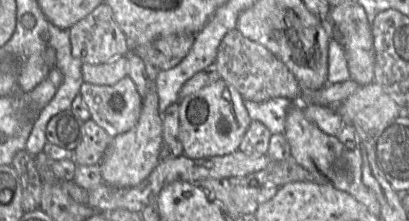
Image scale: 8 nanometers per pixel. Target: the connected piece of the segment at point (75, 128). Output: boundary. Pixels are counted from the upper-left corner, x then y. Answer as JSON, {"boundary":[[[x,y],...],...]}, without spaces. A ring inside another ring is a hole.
{"boundary":[[[70,109],[62,111],[48,121],[46,126],[47,142],[73,151],[83,135],[83,121]]]}

